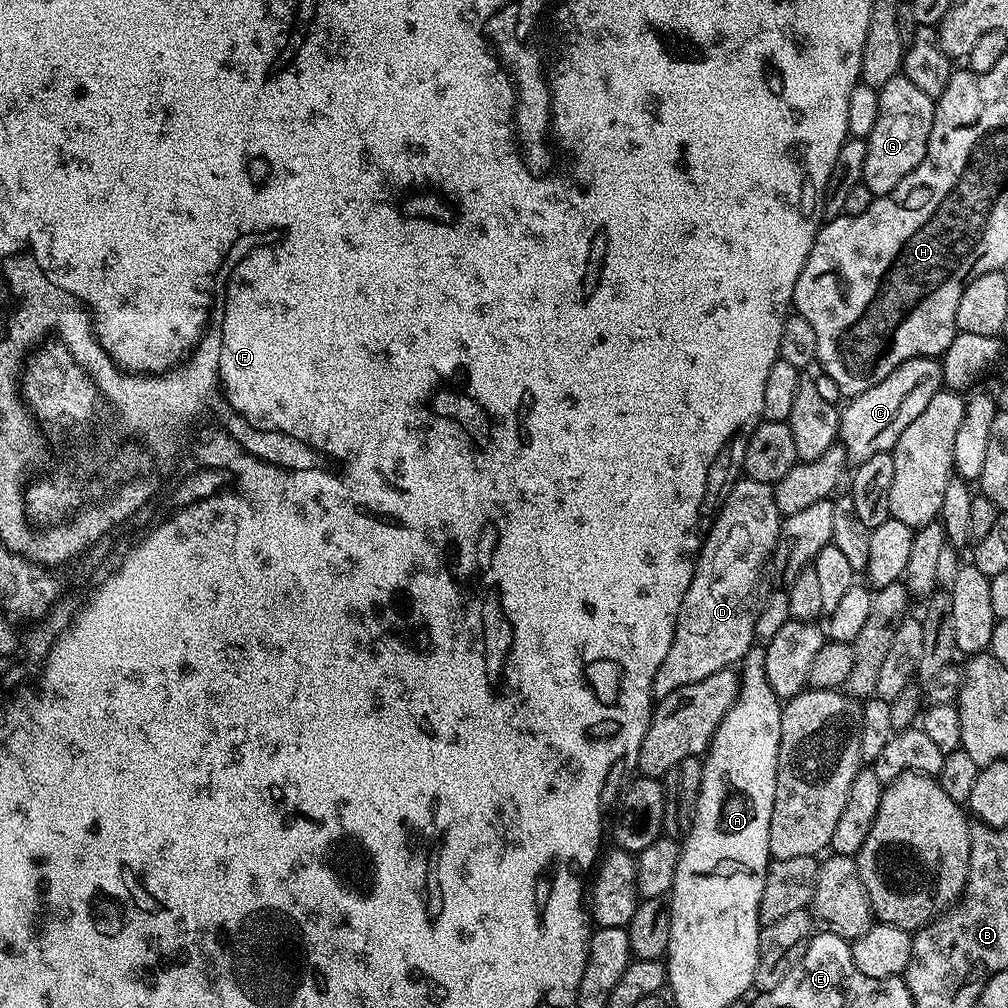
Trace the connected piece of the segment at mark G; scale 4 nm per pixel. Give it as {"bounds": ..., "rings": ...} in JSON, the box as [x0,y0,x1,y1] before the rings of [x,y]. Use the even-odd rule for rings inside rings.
{"bounds":[862,74,936,197],"rings":[[[903,74],[890,78],[890,82],[878,91],[878,122],[874,122],[874,130],[870,130],[866,138],[868,145],[862,181],[872,191],[873,197],[890,194],[890,190],[894,190],[894,186],[898,186],[898,182],[902,182],[902,178],[922,162],[936,113],[933,97],[922,94],[922,90],[918,90],[918,86]]]}

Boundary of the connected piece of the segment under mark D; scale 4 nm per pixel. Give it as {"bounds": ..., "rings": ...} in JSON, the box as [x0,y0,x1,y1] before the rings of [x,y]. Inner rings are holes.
{"bounds":[653,479,781,697],"rings":[[[737,479],[696,557],[694,578],[678,613],[674,642],[654,678],[653,697],[665,696],[682,686],[702,682],[702,678],[710,678],[718,670],[739,665],[753,651],[760,579],[764,576],[764,567],[767,564],[769,567],[773,559],[781,523],[773,485]]]}

